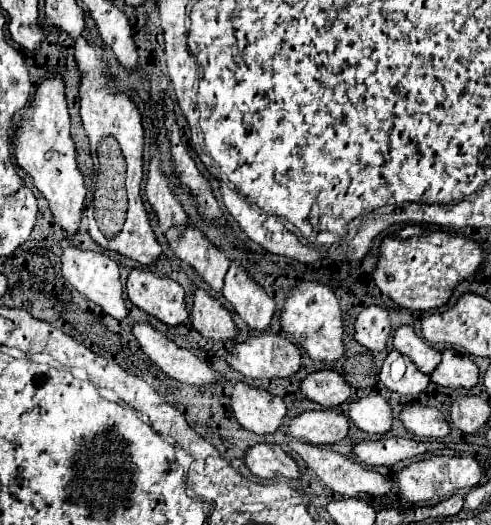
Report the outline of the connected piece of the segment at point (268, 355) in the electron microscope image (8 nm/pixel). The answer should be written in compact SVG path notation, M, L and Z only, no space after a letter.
M263 331L261 335L249 335L243 343L235 343L225 361L251 379L289 377L301 365L301 351L287 337Z

